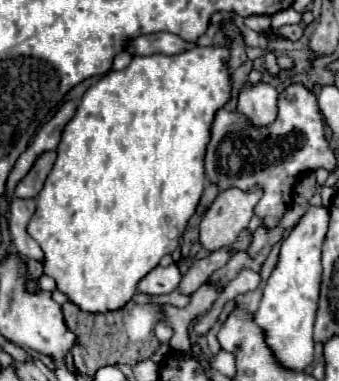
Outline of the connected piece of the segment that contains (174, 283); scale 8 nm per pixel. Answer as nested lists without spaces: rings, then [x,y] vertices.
[[[176,264],[162,268],[156,266],[140,284],[138,284],[138,292],[142,294],[152,294],[152,296],[160,296],[160,294],[170,294],[172,290],[178,288],[180,284],[180,272],[176,268]]]

